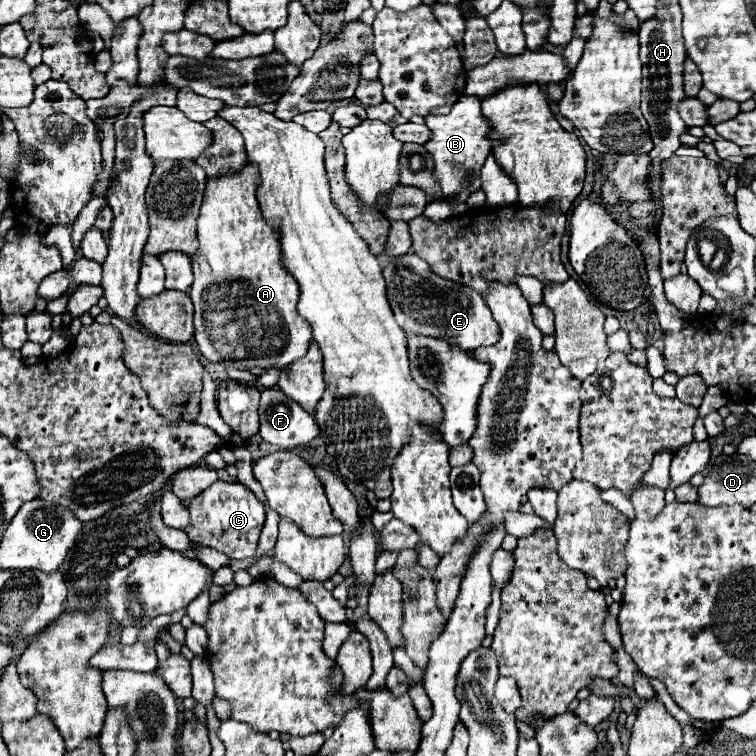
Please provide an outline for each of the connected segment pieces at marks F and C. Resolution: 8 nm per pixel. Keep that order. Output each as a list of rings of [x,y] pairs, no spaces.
[[[278,387],[262,391],[260,399],[260,437],[280,449],[308,445],[318,437],[314,417],[296,401],[286,397]]]
[[[216,481],[200,497],[192,497],[192,501],[184,501],[182,505],[190,513],[190,523],[184,531],[194,547],[212,547],[230,559],[248,559],[254,555],[266,513],[248,487],[238,481]]]

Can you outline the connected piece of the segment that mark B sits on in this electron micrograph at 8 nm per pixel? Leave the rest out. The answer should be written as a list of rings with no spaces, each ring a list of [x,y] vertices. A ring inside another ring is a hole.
[[[462,95],[458,97],[456,105],[452,105],[452,111],[448,115],[430,115],[424,117],[424,123],[432,133],[430,141],[424,147],[434,159],[434,177],[440,183],[442,197],[464,203],[472,193],[480,189],[480,169],[498,143],[486,137],[492,127],[480,111],[480,99]]]

